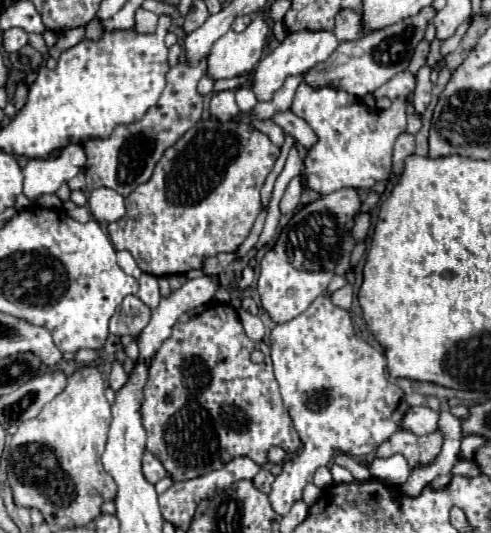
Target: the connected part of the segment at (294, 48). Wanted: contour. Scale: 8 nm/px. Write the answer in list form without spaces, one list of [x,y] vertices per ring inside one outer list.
[[[298,31],[290,33],[272,53],[268,53],[264,59],[260,59],[258,67],[254,69],[252,77],[252,91],[258,101],[270,101],[272,95],[282,87],[286,77],[290,75],[302,75],[316,63],[322,63],[330,57],[330,53],[338,47],[338,39],[330,31]]]

